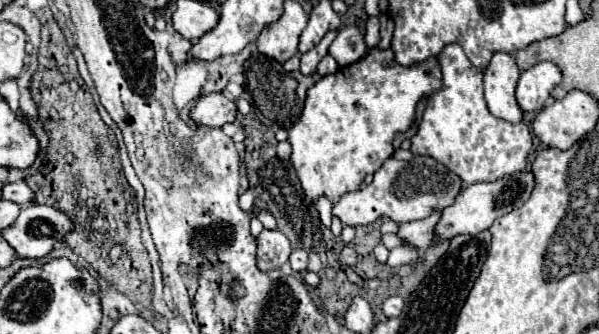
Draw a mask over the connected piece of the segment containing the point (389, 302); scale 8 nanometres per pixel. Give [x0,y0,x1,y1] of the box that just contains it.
[382,297,404,317]

